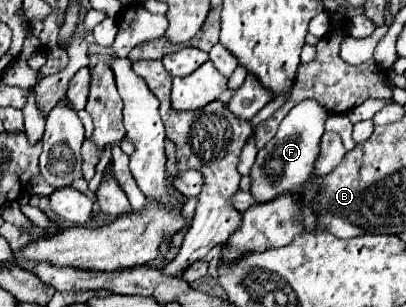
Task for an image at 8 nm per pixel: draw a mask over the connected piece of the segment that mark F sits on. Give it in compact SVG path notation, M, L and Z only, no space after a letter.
M313 99L301 101L281 121L277 135L257 153L257 161L251 169L251 179L253 179L251 193L257 199L257 203L271 201L273 197L277 197L283 191L295 191L295 193L303 195L307 231L311 231L315 227L315 217L307 209L307 203L317 193L317 187L311 185L311 173L313 173L313 163L319 153L319 139L325 133L325 129L323 129L325 121L327 121L327 111L317 101L313 101Z

